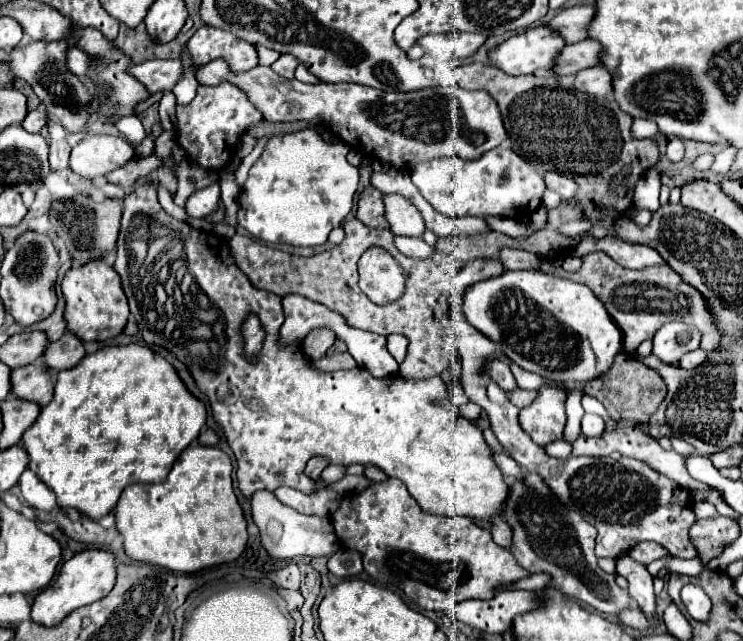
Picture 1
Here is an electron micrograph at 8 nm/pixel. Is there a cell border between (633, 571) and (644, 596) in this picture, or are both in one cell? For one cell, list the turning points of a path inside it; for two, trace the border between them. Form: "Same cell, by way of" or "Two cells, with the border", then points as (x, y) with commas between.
Same cell, by way of (637, 584)

